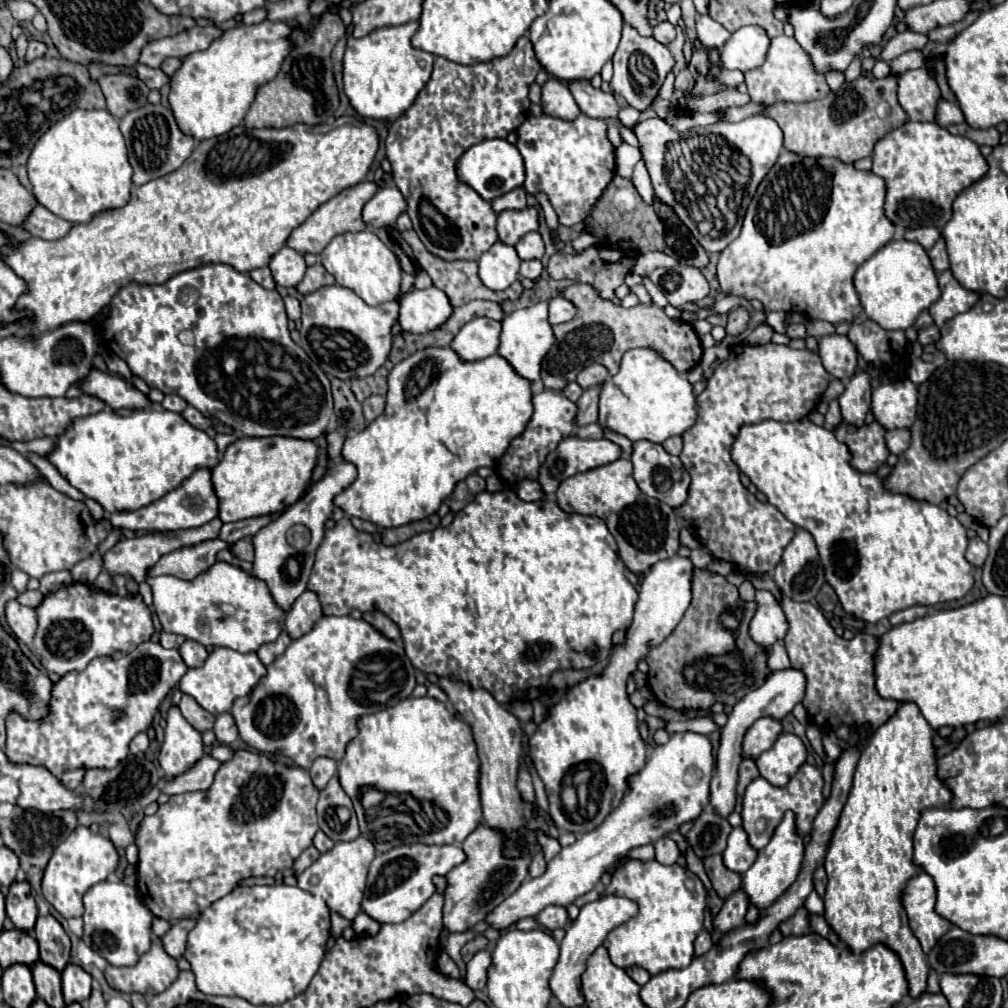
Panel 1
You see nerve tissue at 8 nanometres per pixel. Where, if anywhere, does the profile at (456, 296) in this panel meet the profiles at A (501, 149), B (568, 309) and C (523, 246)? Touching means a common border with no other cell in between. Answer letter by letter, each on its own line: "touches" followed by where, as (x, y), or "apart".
A: apart
B: apart
C: apart

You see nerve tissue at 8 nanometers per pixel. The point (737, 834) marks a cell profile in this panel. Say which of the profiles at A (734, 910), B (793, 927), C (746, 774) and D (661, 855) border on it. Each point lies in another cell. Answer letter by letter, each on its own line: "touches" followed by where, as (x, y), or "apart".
A: apart
B: apart
C: apart
D: apart

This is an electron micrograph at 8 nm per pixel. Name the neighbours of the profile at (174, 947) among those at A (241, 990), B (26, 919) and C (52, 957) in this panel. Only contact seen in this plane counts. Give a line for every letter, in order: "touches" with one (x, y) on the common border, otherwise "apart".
A: touches (187, 936)
B: apart
C: apart

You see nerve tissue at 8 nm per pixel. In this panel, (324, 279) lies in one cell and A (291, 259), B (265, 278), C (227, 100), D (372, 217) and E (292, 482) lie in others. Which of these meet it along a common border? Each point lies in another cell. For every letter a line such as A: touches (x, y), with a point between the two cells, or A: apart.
A: touches (302, 278)
B: apart
C: apart
D: apart
E: apart

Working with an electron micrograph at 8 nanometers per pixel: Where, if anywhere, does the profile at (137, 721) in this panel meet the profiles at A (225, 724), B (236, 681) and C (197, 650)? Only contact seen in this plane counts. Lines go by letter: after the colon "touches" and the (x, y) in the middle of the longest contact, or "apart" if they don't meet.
A: apart
B: touches (182, 676)
C: touches (182, 658)

